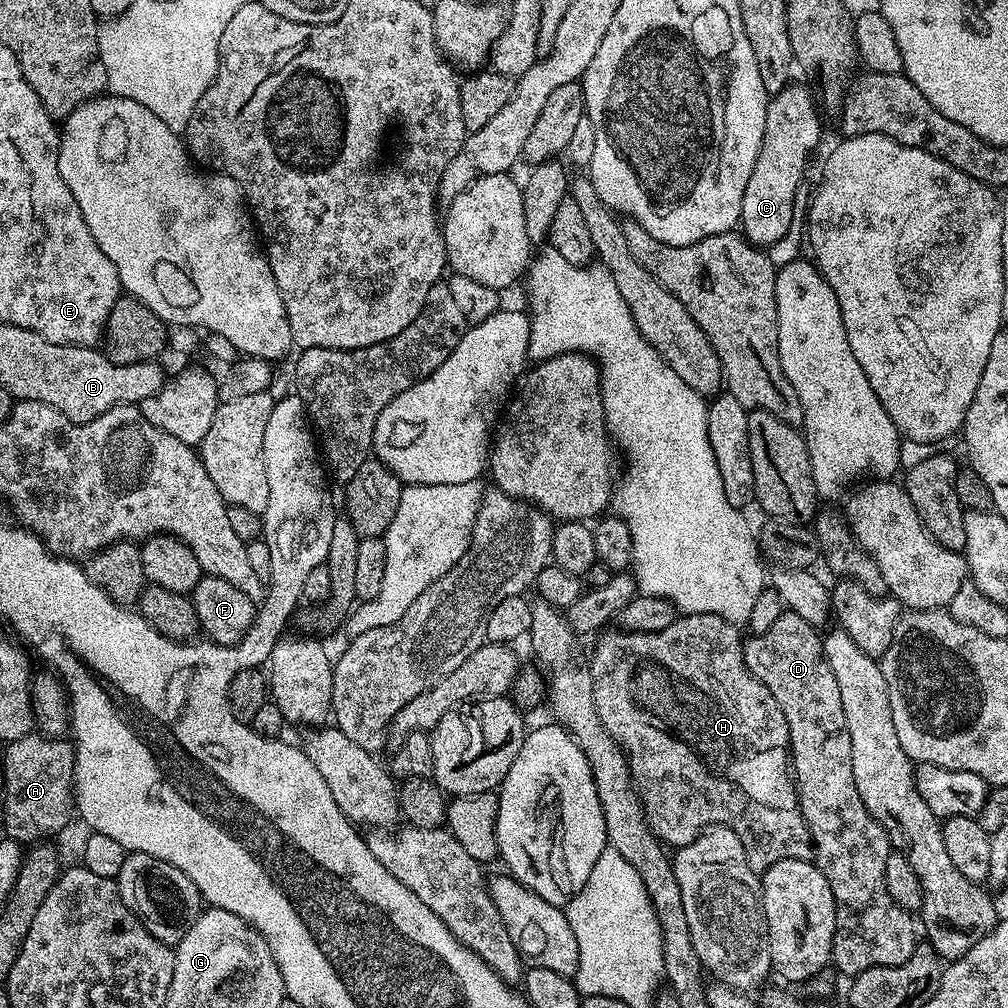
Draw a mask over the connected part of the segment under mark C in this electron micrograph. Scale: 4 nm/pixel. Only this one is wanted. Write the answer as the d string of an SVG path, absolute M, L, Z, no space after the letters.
M789 83L769 99L762 150L758 150L754 170L750 170L750 182L746 182L746 194L742 194L739 227L750 243L776 244L791 230L796 216L796 195L800 192L808 159L820 144L820 116L817 97L813 89L811 92L804 84Z

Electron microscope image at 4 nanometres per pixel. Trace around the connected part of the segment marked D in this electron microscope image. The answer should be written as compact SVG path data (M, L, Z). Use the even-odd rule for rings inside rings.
M787 610L781 611L781 613L781 616L765 632L760 632L757 636L747 637L744 640L744 661L750 670L750 674L754 674L754 678L758 678L762 682L762 686L766 686L766 690L770 690L770 694L774 694L774 702L778 702L778 706L782 706L782 714L786 714L790 745L790 768L796 781L796 796L800 799L800 809L804 815L808 833L812 836L814 863L817 868L822 870L826 882L830 882L830 894L834 894L834 902L836 903L836 929L832 939L831 963L834 968L836 964L837 970L845 972L848 978L854 978L859 972L865 972L874 966L898 966L902 962L906 962L906 958L910 958L910 954L914 954L918 943L918 937L916 937L916 932L918 936L918 924L913 913L907 912L902 906L898 906L894 898L890 896L890 890L887 889L886 858L894 849L888 840L886 830L872 817L870 810L866 810L862 798L858 798L858 786L854 786L850 730L846 726L846 713L842 711L842 694L838 694L838 682L834 679L834 670L830 670L830 666L824 657L824 641L821 633L816 633L819 632L817 625L806 622L806 618L798 618L798 614Z

